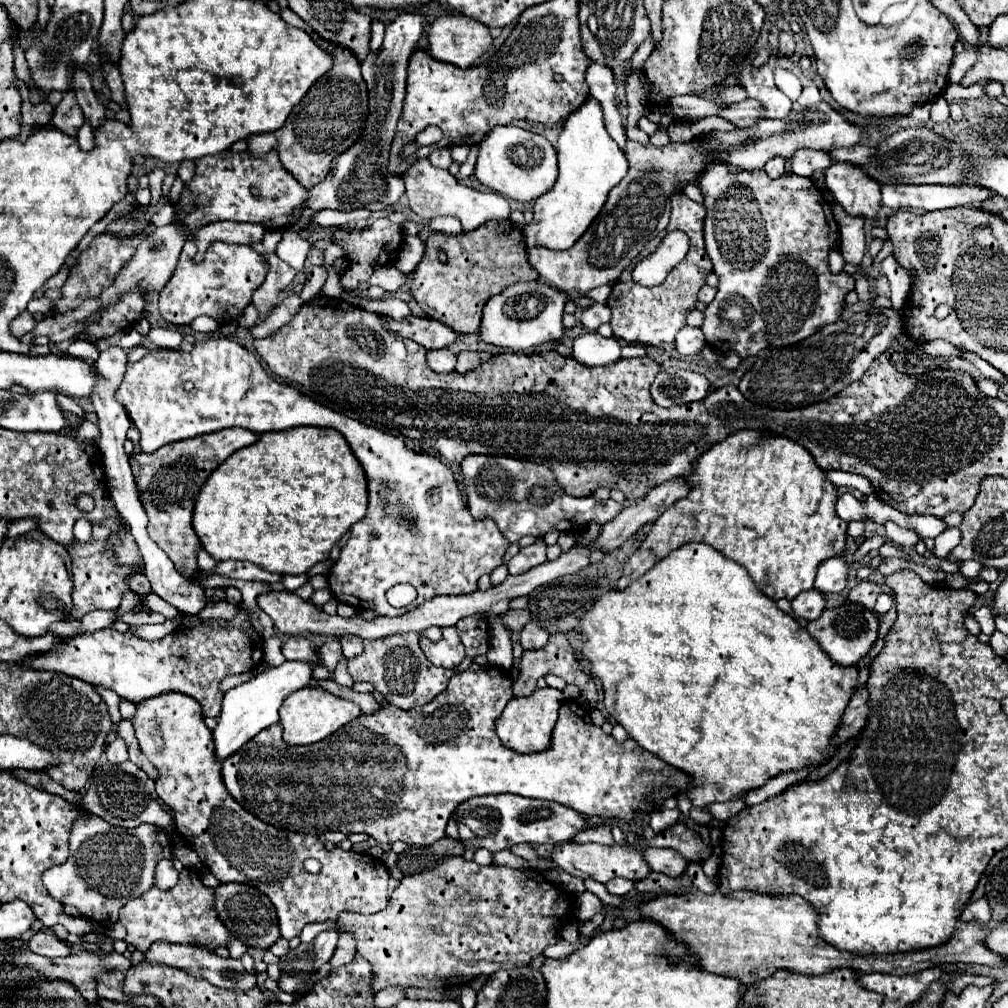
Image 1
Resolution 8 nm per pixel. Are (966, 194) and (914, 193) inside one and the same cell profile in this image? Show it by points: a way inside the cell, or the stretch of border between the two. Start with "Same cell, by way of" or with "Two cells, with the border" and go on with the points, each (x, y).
Same cell, by way of (940, 195)

